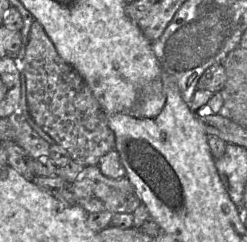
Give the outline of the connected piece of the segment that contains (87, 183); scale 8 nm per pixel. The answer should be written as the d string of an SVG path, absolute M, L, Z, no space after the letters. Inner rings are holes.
M87 166L71 184L76 204L87 213L108 211L133 214L141 199L125 176L113 179L104 176L98 166Z

